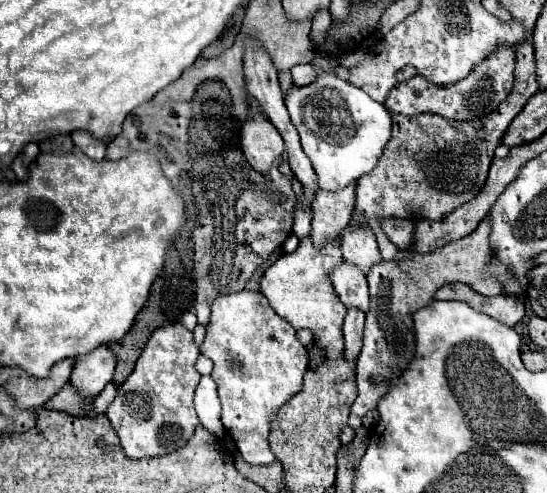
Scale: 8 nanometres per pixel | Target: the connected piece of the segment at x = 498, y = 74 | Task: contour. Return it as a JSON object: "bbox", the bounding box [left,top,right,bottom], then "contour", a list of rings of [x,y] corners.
{"bbox":[385,48,515,122],"contour":[[[497,48],[493,56],[485,58],[465,80],[451,84],[449,88],[437,88],[437,84],[429,84],[423,76],[413,76],[407,82],[397,84],[393,92],[389,92],[389,100],[385,100],[385,108],[391,114],[405,114],[405,116],[419,116],[419,114],[439,114],[443,118],[469,122],[477,120],[481,116],[487,116],[487,112],[493,112],[509,94],[515,80],[515,50],[513,48]]]}

